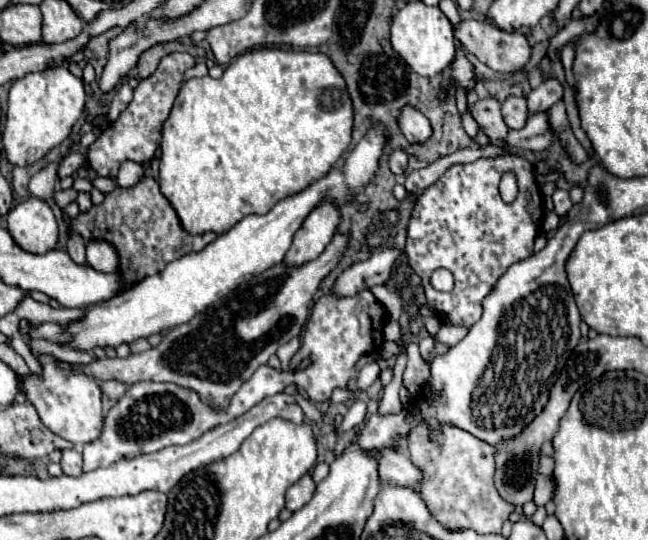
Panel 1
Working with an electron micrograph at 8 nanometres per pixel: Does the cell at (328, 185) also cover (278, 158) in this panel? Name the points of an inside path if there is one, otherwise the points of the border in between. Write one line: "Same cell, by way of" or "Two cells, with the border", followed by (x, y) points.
Two cells, with the border (290, 196), (305, 190), (307, 186), (325, 176), (329, 170), (332, 170), (332, 167), (337, 166), (341, 161)

